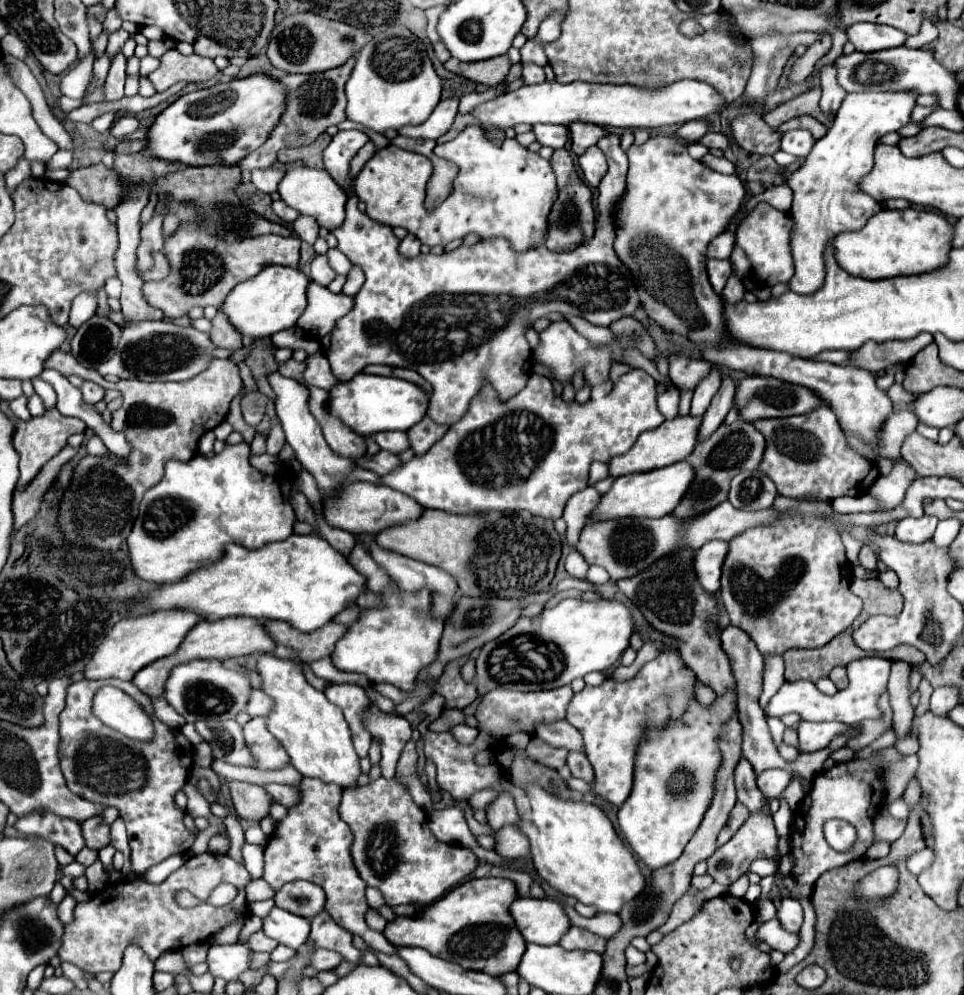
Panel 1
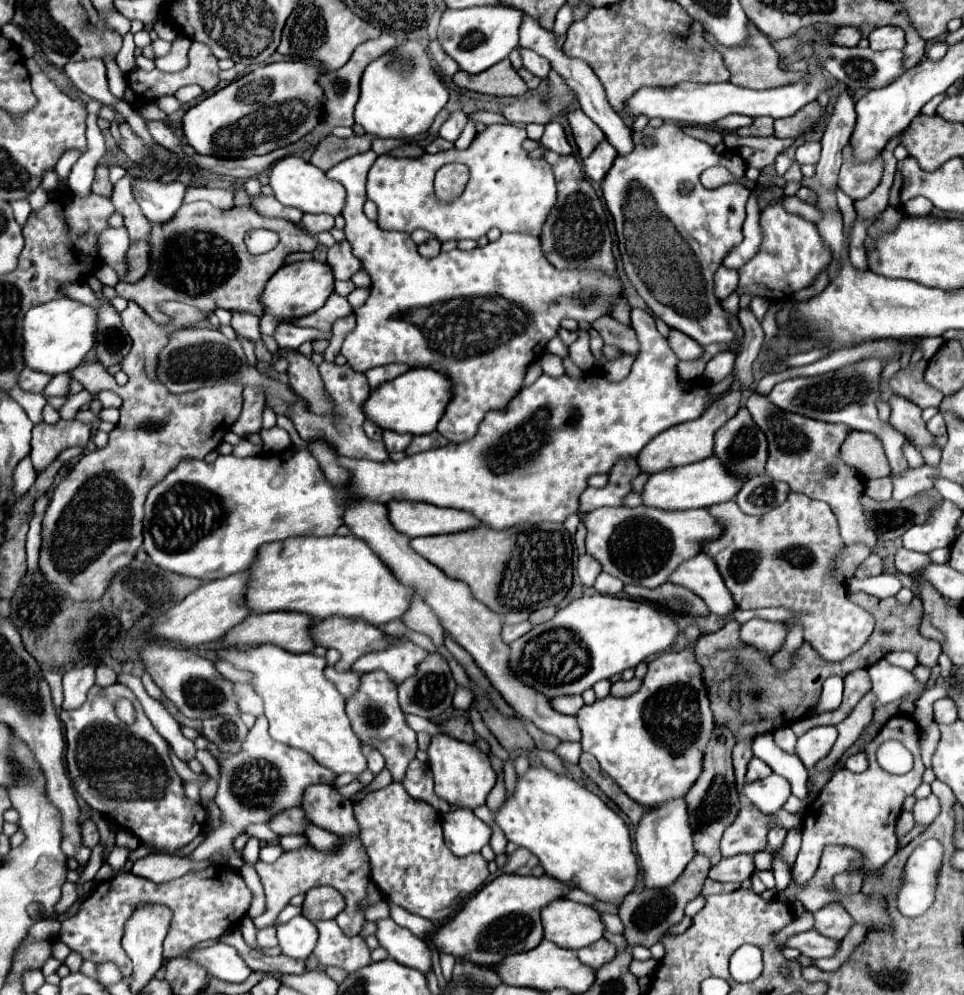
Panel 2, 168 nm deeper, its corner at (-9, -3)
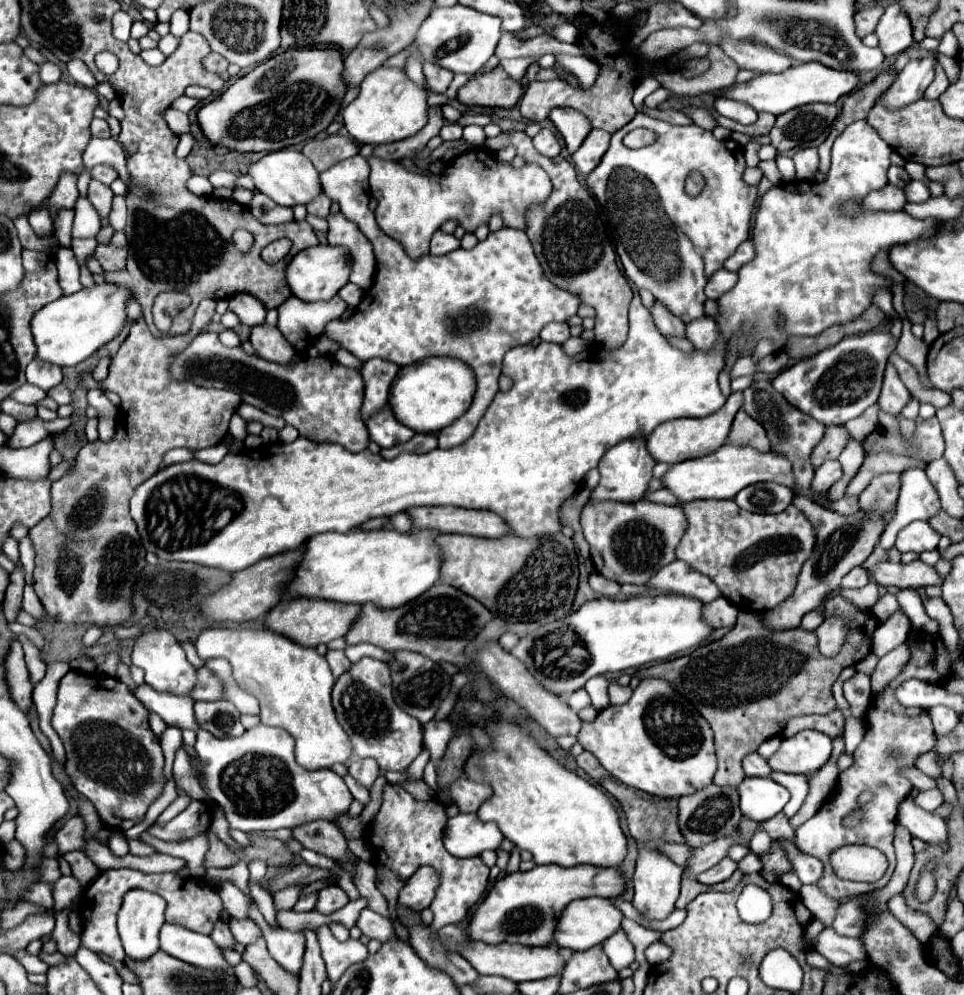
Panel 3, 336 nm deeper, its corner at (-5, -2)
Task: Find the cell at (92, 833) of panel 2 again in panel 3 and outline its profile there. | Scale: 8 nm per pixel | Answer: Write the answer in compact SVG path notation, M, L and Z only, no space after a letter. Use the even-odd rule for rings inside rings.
M81 816L69 818L57 832L55 832L55 844L57 854L63 856L71 850L79 850L85 842L85 822Z

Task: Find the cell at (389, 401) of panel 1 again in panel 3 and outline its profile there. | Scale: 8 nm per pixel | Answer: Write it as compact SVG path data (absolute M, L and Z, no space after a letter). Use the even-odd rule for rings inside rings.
M435 356L435 358L427 358L421 362L403 366L391 384L389 402L393 406L395 416L399 420L403 420L403 424L411 426L415 432L439 432L447 424L453 424L459 416L463 416L463 412L471 406L473 394L475 394L475 372L471 372L471 368L467 368L467 364L463 364L463 360L451 360L449 356L447 358Z

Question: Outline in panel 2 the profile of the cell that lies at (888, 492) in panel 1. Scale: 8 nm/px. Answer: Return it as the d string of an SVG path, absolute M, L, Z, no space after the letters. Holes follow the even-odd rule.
M905 443L903 453L905 453L905 459L907 459L907 463L909 463L911 469L917 469L917 467L923 465L923 457L921 457L919 449L915 449L911 443Z

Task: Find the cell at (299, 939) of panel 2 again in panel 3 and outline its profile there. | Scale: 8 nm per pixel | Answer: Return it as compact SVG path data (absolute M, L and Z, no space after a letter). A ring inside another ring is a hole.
M251 904L249 908L249 918L259 924L265 940L267 940L267 948L273 956L273 960L287 968L287 972L299 976L299 968L303 966L303 952L305 952L305 936L301 932L289 932L289 930L271 930L263 918L263 914L255 908L255 904Z

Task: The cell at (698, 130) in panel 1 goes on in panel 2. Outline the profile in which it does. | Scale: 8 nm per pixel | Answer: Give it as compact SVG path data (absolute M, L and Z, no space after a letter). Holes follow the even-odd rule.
M727 115L725 119L719 119L717 121L717 129L719 131L737 131L739 127L747 127L751 125L751 117L745 117L745 115Z

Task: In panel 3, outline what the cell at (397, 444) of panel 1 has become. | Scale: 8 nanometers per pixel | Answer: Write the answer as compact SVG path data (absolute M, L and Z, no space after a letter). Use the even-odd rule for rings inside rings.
M389 404L383 406L383 410L375 412L375 416L371 416L371 420L367 420L367 430L373 442L377 442L381 448L391 448L395 444L407 442L415 436L415 430L403 426Z

